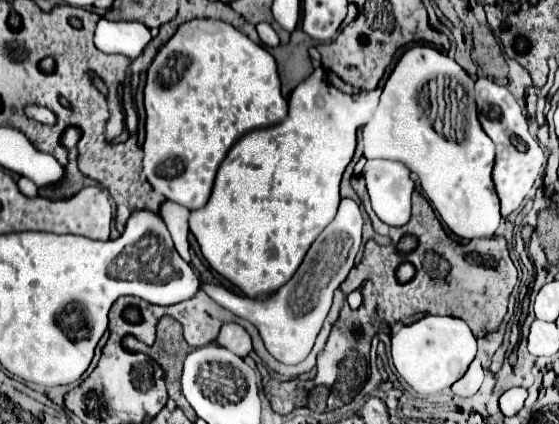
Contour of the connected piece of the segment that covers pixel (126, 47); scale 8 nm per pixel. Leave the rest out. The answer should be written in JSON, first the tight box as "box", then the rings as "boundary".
{"box":[95,18,151,58],"boundary":[[[101,18],[95,28],[95,48],[105,54],[137,58],[151,38],[151,28],[141,22],[111,22]]]}

